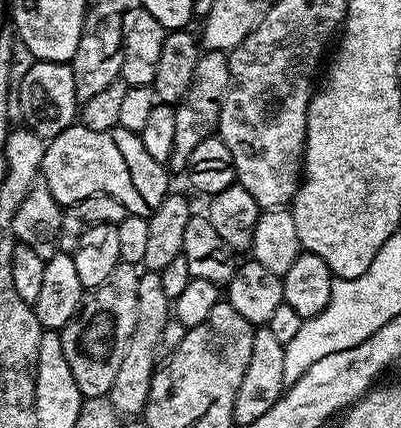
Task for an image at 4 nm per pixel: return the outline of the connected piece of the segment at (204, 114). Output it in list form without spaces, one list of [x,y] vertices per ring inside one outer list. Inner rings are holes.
[[[208,49],[200,52],[197,71],[193,71],[193,83],[189,83],[189,91],[174,106],[177,115],[177,132],[173,138],[173,155],[169,162],[172,174],[182,174],[189,163],[189,155],[205,139],[216,136],[221,107],[231,87],[231,58],[224,50]]]

